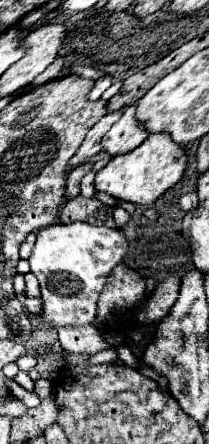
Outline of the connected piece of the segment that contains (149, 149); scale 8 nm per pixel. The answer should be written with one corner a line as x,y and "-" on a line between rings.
149,134
149,138
131,154
115,156
105,168
95,176
95,190
113,196
115,200
153,206
173,184
177,184
187,168
187,158
183,158
183,146
171,142
167,134

